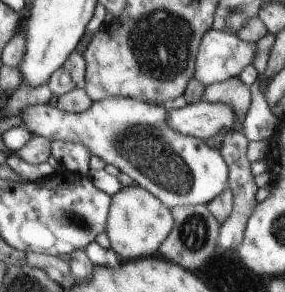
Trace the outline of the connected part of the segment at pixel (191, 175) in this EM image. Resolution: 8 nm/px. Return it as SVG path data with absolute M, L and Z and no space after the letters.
M114 96L94 102L84 113L64 112L50 105L30 105L20 113L22 127L32 136L41 136L51 143L57 140L82 143L90 150L91 155L103 159L117 167L124 175L128 175L135 185L150 192L168 209L176 206L195 206L206 204L227 187L227 165L224 163L219 150L209 146L202 138L184 135L171 128L167 122L168 104L147 102L140 98Z

